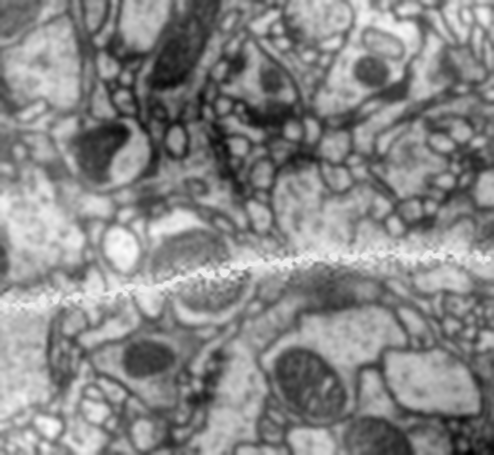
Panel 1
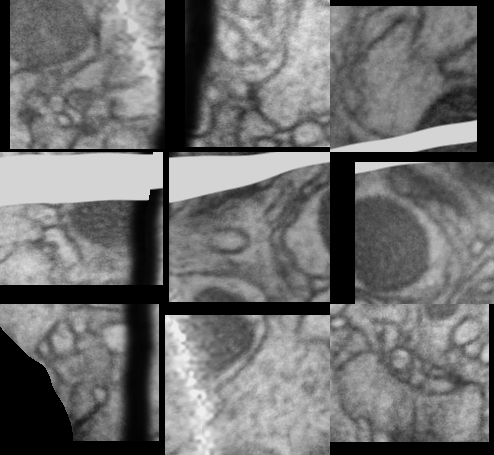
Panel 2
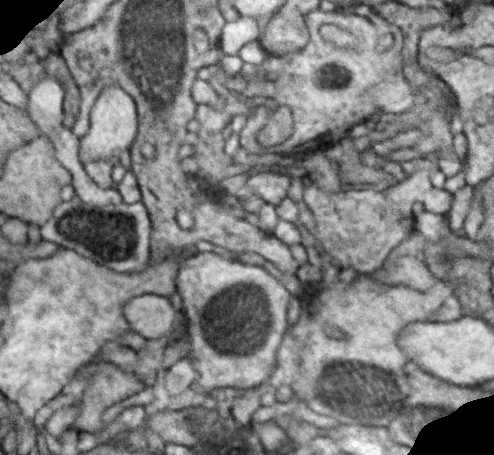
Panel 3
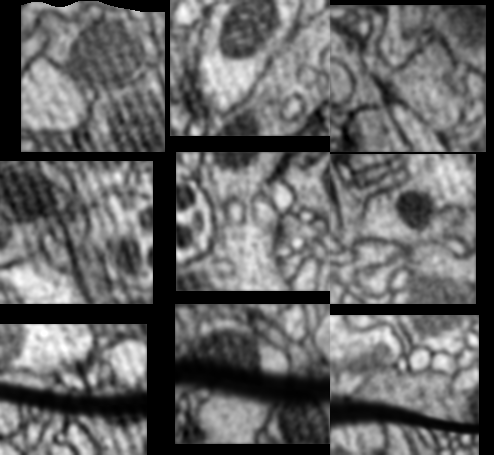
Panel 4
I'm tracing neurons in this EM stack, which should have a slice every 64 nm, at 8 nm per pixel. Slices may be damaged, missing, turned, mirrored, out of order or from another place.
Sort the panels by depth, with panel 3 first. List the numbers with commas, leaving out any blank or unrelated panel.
3, 2, 1, 4

